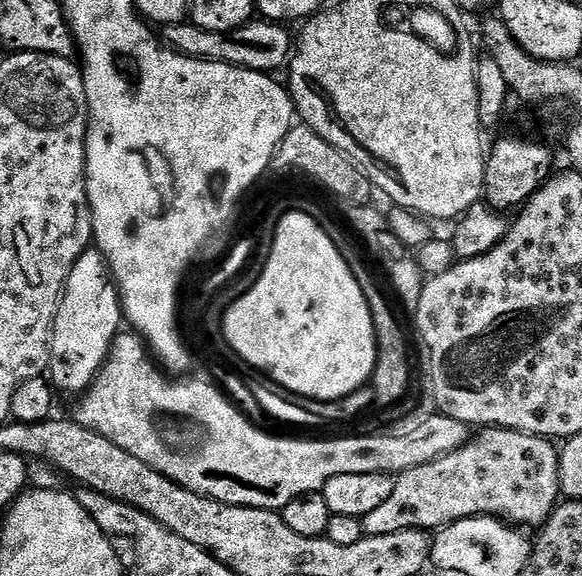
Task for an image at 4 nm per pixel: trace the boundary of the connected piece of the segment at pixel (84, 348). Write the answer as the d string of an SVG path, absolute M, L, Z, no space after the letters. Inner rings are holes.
M89 247L74 263L56 312L52 332L50 381L57 390L82 395L99 375L116 336L122 331L120 290L99 249ZM121 321L121 325L120 325Z

